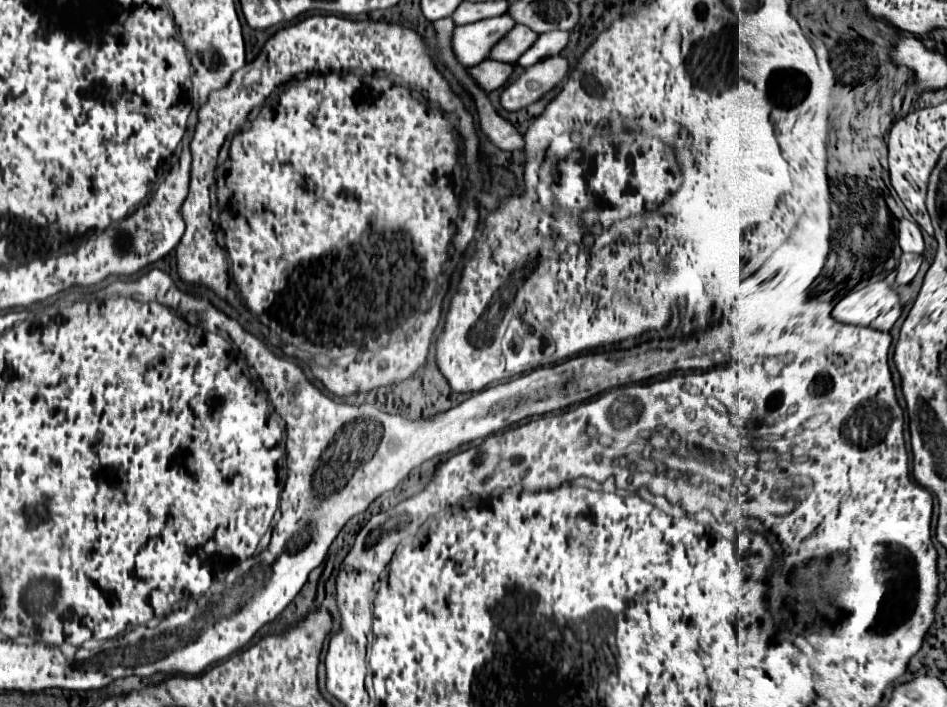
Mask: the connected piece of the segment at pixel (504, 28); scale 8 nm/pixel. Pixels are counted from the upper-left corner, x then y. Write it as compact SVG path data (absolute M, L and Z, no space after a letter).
M505 14L465 26L455 26L451 48L457 62L467 68L477 66L487 58L489 50L499 42L499 38L507 34L513 26L515 22Z

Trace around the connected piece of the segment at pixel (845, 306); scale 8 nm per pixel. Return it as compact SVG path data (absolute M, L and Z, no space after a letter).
M897 271L891 272L891 276L879 276L879 278L869 278L869 280L863 280L851 290L847 292L835 306L833 306L833 312L831 316L837 320L837 322L843 322L843 324L853 324L853 326L867 326L867 328L875 328L875 330L881 330L881 332L889 332L891 326L897 322L897 318L901 316L901 304L899 304L899 298L895 294L895 290L891 290L890 281L895 277Z

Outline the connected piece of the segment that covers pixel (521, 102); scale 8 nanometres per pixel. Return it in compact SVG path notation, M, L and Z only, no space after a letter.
M551 56L543 62L525 68L519 78L509 82L501 92L501 106L505 110L521 110L555 88L567 76L567 60L563 56Z

